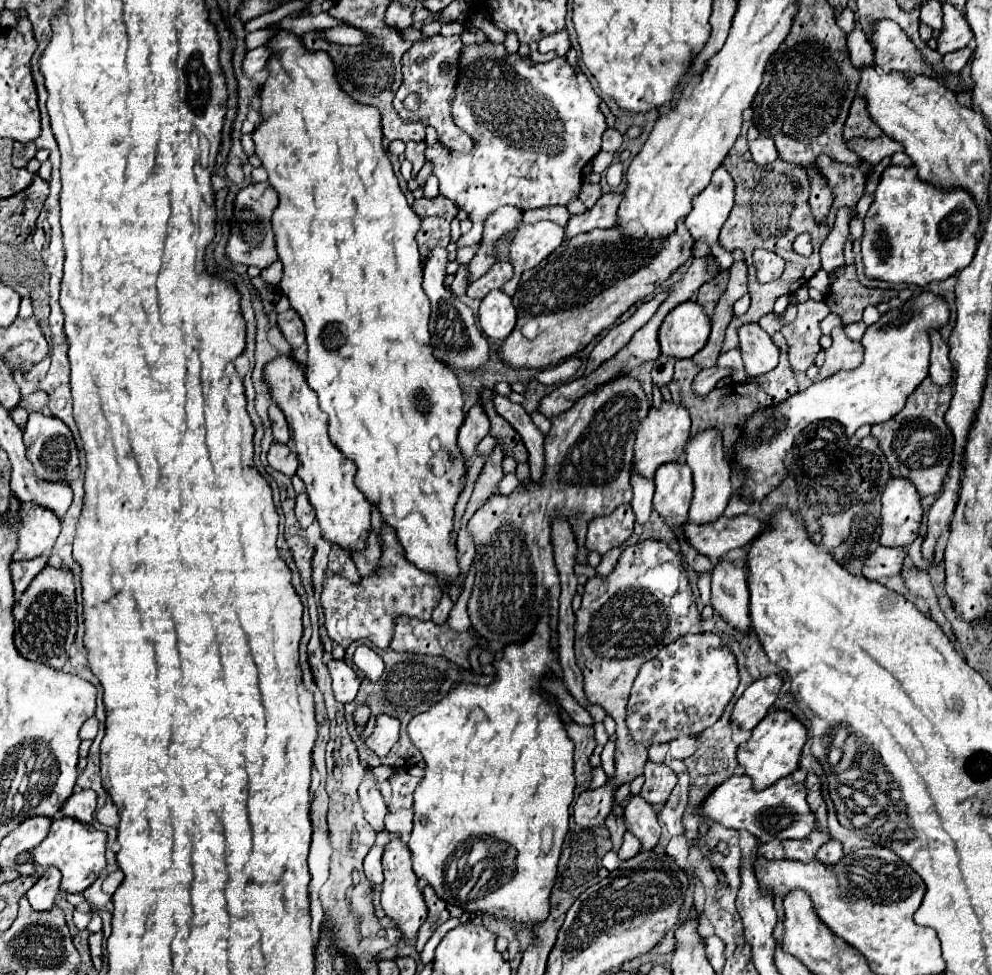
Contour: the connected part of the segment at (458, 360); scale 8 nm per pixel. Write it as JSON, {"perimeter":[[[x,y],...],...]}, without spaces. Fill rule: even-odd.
{"perimeter":[[[433,249],[429,251],[429,261],[423,269],[423,289],[431,301],[429,331],[431,331],[433,355],[451,369],[477,371],[485,367],[485,363],[489,363],[489,343],[487,337],[479,331],[473,311],[445,287],[447,265],[449,265],[447,249]]]}

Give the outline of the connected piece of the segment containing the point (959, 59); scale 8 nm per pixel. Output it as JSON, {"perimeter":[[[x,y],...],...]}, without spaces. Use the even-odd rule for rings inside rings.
{"perimeter":[[[969,47],[959,49],[959,51],[953,51],[953,53],[947,53],[947,55],[943,57],[945,69],[947,69],[949,73],[959,73],[959,71],[965,67],[965,63],[969,61],[971,53],[973,53],[973,51],[971,51]]]}

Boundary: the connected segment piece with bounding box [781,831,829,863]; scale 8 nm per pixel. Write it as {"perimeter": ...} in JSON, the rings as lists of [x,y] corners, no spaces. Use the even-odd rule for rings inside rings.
{"perimeter":[[[813,831],[807,839],[787,839],[781,845],[783,845],[787,859],[797,859],[797,861],[809,863],[811,859],[815,859],[817,849],[827,841],[829,841],[827,831]]]}

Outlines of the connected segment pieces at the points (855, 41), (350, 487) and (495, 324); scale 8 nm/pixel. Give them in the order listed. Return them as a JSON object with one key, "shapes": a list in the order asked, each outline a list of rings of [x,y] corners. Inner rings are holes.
{"shapes":[[[[855,25],[855,29],[847,35],[847,47],[849,47],[849,55],[851,55],[851,61],[855,67],[873,63],[871,41],[867,39],[867,35],[863,33],[863,29],[859,25]]],[[[279,355],[271,363],[267,363],[267,367],[263,369],[263,379],[267,383],[267,389],[271,391],[271,399],[279,405],[289,423],[291,439],[287,447],[297,453],[297,475],[307,485],[307,495],[317,511],[317,521],[321,525],[323,537],[349,551],[363,549],[371,527],[371,503],[353,481],[357,473],[355,463],[347,459],[329,439],[327,415],[317,407],[317,395],[307,385],[305,367],[291,355]]],[[[499,289],[491,291],[479,305],[481,331],[495,341],[503,341],[515,327],[515,307],[511,297]]]]}

